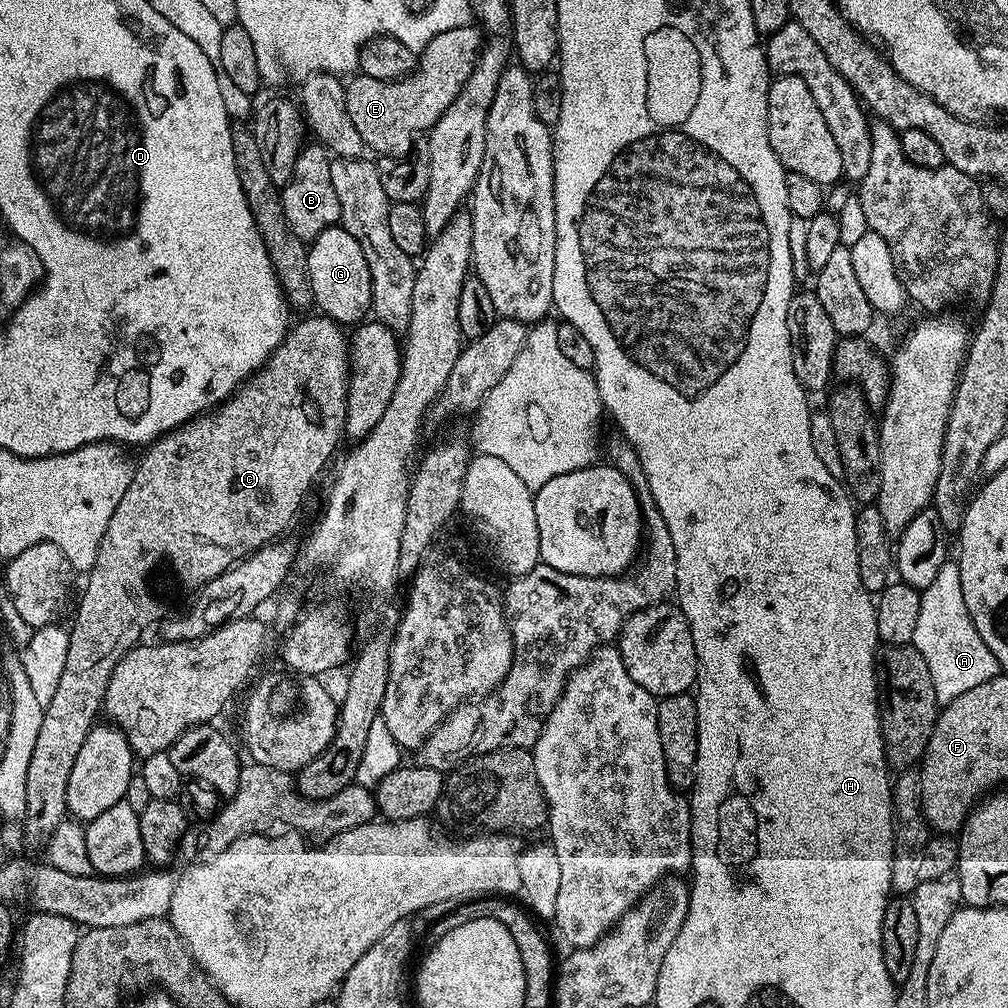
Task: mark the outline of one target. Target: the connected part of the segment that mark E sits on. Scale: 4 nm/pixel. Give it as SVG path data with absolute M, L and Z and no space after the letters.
M466 23L460 28L446 30L434 38L419 53L416 66L407 76L401 76L398 80L383 80L382 78L356 74L345 83L346 114L350 114L350 122L354 122L358 135L361 136L365 149L376 151L377 157L382 156L406 156L412 151L416 135L427 133L442 118L442 114L458 98L458 90L466 86L466 78L476 65L476 59L482 51L482 32L479 27Z

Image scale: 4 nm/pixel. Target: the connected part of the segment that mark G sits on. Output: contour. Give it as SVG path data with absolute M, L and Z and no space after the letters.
M342 226L322 230L322 234L311 241L308 248L308 280L312 284L315 307L337 324L355 325L367 317L364 315L369 315L372 306L370 266L366 266L366 254L362 254L362 246L358 246L354 234Z

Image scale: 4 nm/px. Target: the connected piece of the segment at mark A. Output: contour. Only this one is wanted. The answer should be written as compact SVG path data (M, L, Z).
M955 559L944 560L934 582L921 591L918 627L914 629L912 643L922 658L926 658L926 666L930 666L934 694L941 705L949 704L958 698L958 694L966 694L966 690L974 690L974 686L982 686L982 682L1001 671L1000 663L994 658L990 646L982 642L982 634L978 634L966 610L966 598L962 598L962 574Z

